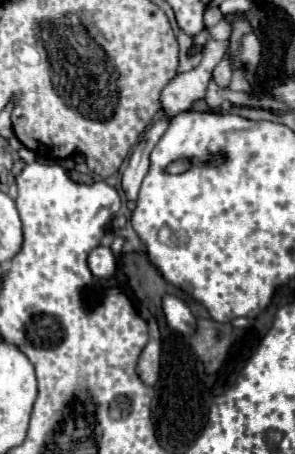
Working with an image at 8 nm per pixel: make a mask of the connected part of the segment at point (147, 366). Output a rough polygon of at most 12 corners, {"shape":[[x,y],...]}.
{"shape":[[150,319],[150,339],[136,373],[144,385],[156,385],[160,373],[160,333]]}

